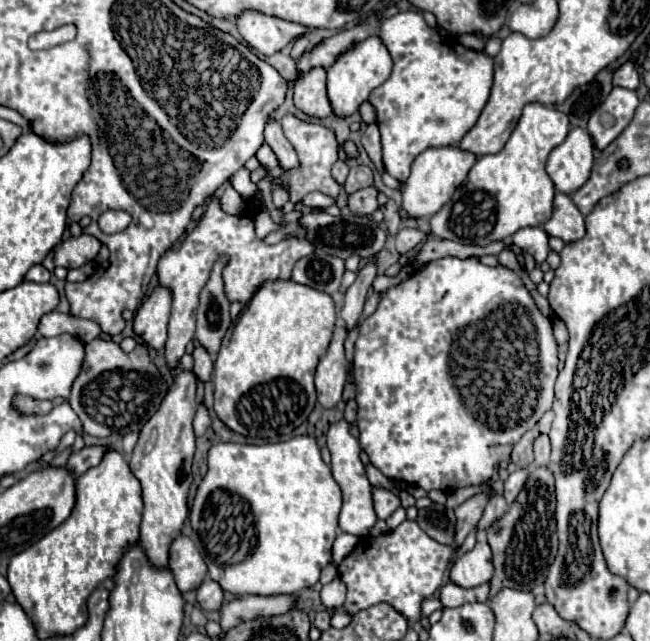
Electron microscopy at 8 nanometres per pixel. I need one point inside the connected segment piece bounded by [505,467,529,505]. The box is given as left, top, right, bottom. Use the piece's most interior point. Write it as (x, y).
(516, 480)

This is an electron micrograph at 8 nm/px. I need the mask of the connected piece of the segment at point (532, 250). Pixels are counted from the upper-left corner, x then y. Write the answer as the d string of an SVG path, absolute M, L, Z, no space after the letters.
M525 227L525 229L519 229L513 237L513 245L517 245L521 251L529 253L537 265L541 265L549 253L549 245L547 245L547 239L549 235L541 229L541 227Z

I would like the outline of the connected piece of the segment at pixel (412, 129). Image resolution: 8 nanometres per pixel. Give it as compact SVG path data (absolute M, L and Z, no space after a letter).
M405 11L381 21L379 37L383 39L387 51L393 57L391 77L371 91L369 103L377 113L377 127L381 133L383 165L389 175L401 183L409 177L411 161L429 147L457 145L463 135L477 123L493 85L493 59L483 51L473 51L461 45L455 37L443 37L437 29L431 29L419 11Z

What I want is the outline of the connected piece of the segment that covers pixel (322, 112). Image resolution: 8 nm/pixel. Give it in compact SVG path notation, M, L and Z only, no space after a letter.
M313 67L307 73L297 73L293 89L295 89L295 95L293 95L295 105L307 115L329 117L333 113L327 97L323 67Z

